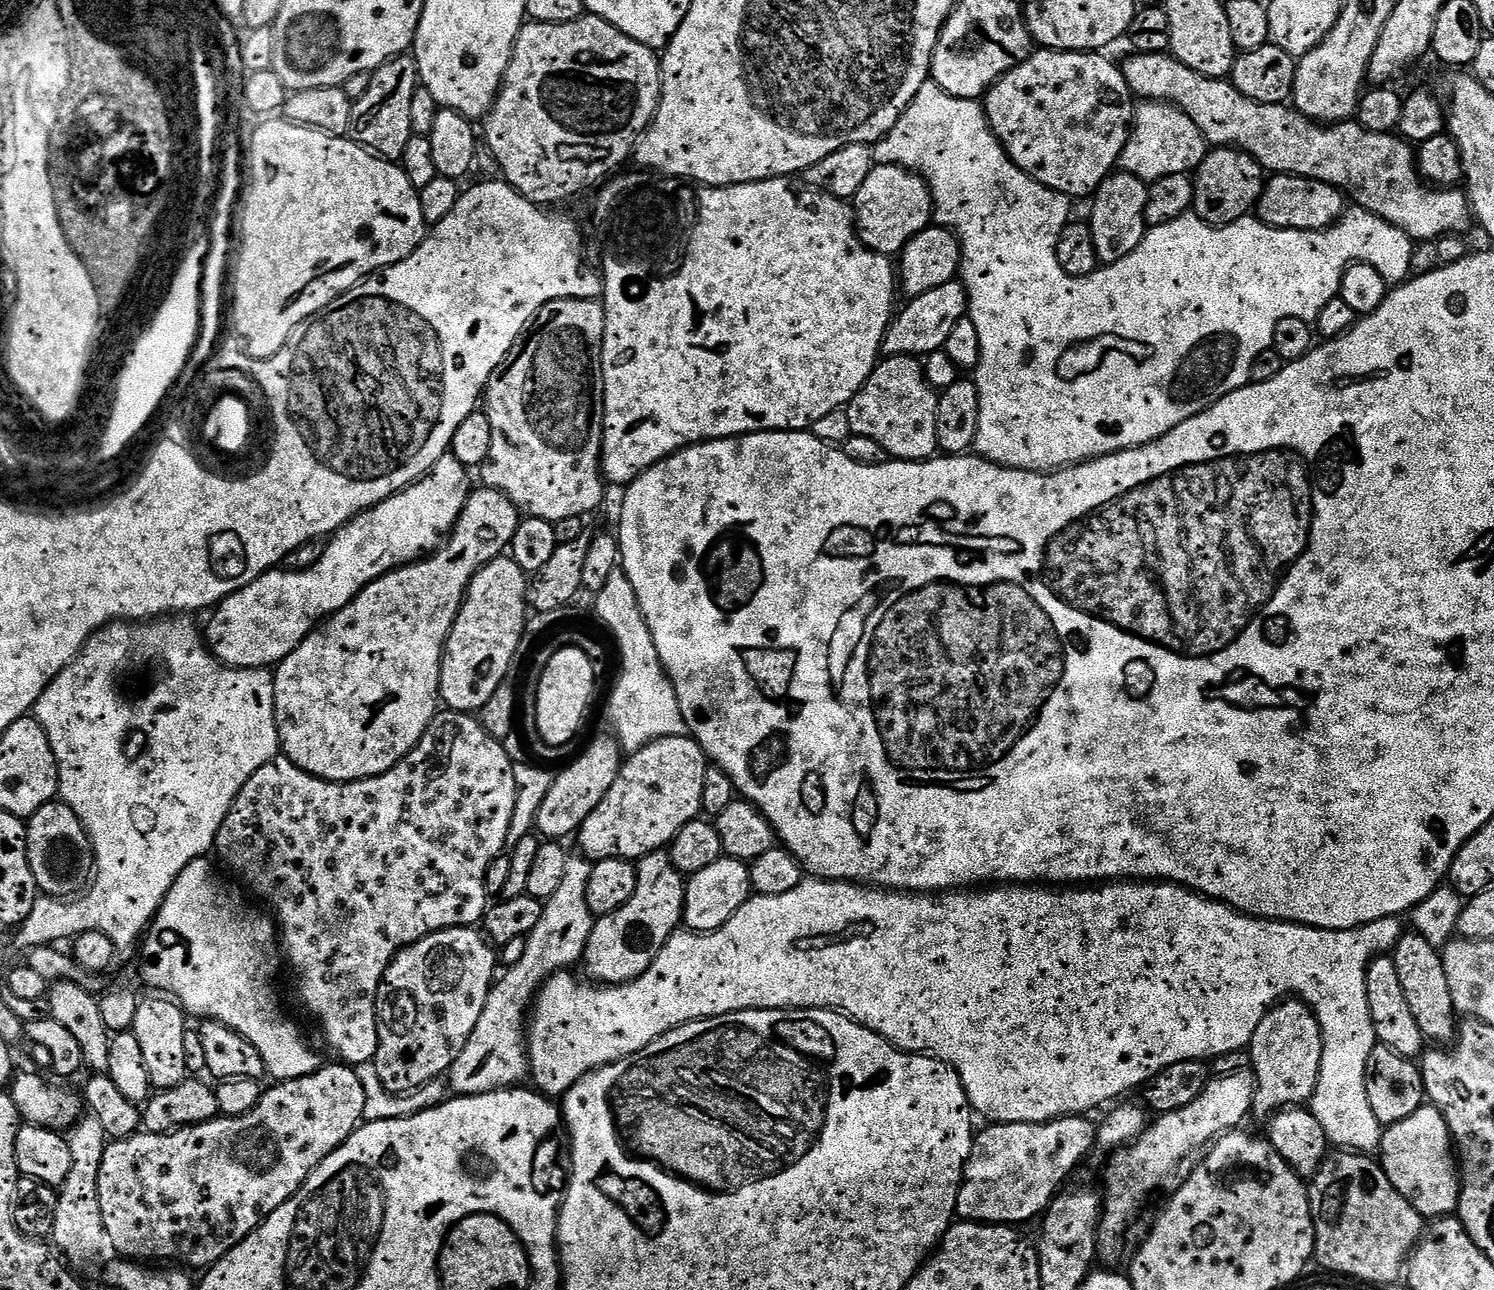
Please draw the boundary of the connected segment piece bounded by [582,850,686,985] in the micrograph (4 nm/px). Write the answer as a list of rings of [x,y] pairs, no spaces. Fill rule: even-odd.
[[[661,850],[646,854],[636,864],[638,886],[634,886],[634,894],[630,902],[609,916],[601,916],[593,923],[592,933],[588,939],[588,948],[583,954],[583,967],[588,967],[588,972],[593,981],[605,984],[625,984],[637,980],[646,969],[654,962],[654,958],[666,946],[666,942],[681,927],[684,919],[684,886],[686,877],[676,869],[671,855]]]

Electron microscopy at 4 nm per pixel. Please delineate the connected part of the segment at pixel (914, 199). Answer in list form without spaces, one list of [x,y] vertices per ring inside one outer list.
[[[876,164],[854,197],[854,219],[860,241],[871,252],[877,252],[889,258],[895,257],[906,246],[906,242],[917,236],[924,228],[929,227],[933,219],[931,196],[927,191],[927,185],[917,173],[909,172],[906,168],[900,168],[896,164]]]

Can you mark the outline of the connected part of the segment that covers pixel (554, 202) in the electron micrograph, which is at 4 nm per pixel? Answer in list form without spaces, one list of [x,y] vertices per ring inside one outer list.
[[[585,14],[579,16],[574,22],[565,24],[525,23],[512,47],[512,57],[508,63],[504,80],[500,83],[500,92],[496,95],[492,109],[482,121],[482,127],[484,127],[484,132],[482,128],[482,140],[483,143],[484,140],[488,143],[488,148],[492,151],[497,166],[500,167],[499,175],[511,188],[518,190],[525,198],[541,206],[560,206],[563,200],[568,200],[571,196],[586,191],[587,188],[595,189],[601,181],[611,177],[621,167],[619,164],[627,156],[629,159],[633,155],[637,140],[643,136],[652,119],[656,117],[656,108],[660,105],[660,62],[661,57],[653,49],[622,34],[622,30],[618,30],[600,16]]]

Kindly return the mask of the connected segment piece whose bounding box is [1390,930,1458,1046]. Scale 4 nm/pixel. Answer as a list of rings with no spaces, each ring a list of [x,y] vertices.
[[[1415,930],[1405,931],[1391,953],[1394,966],[1398,966],[1398,979],[1402,981],[1402,994],[1414,1013],[1414,1022],[1422,1029],[1425,1041],[1436,1046],[1444,1046],[1455,1037],[1458,1031],[1458,1015],[1450,996],[1449,983],[1443,970],[1441,949],[1430,946]]]

